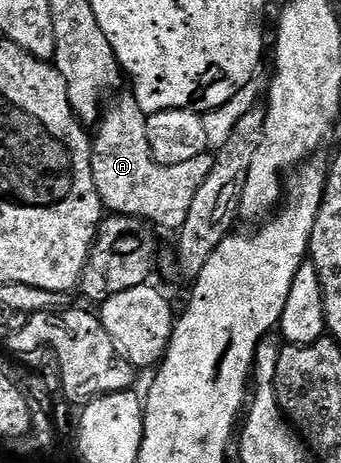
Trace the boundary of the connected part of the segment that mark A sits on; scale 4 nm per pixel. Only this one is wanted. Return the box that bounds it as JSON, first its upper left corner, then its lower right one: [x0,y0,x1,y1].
[91,91,214,231]

